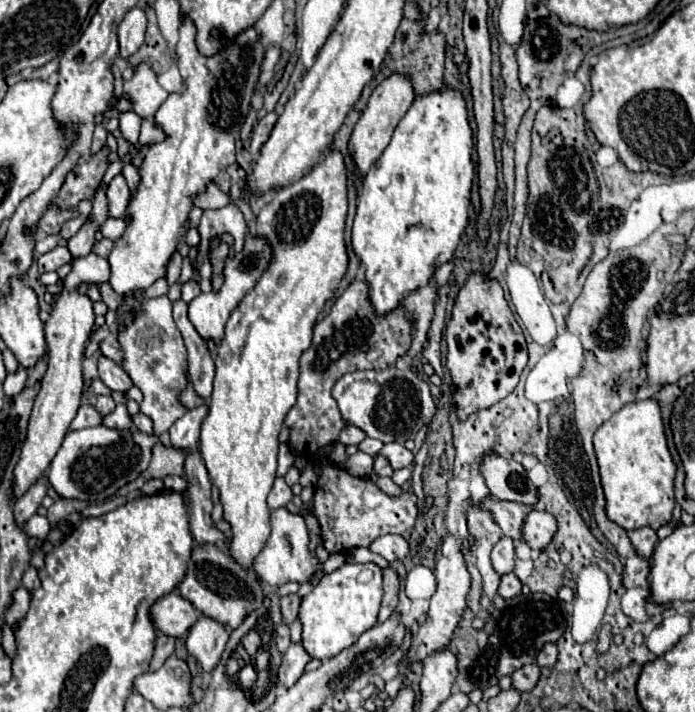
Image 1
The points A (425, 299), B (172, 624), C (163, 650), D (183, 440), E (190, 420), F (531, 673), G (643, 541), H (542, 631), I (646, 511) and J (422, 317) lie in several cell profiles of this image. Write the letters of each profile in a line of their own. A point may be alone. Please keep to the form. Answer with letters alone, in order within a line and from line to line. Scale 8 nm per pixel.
A J
B
C
D E
F
G
H
I

